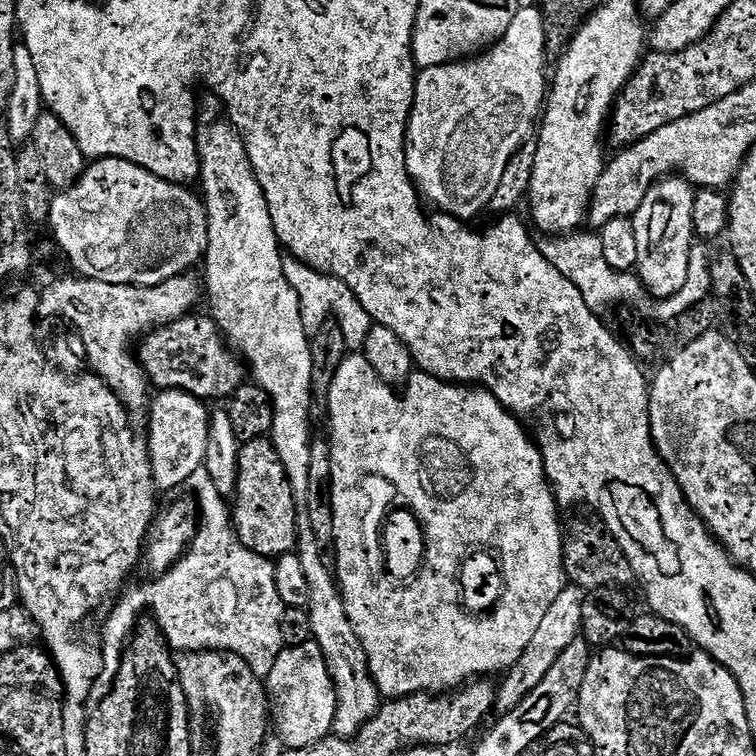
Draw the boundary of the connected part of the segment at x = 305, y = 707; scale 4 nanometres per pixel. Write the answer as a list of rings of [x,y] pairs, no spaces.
[[[308,642],[305,648],[281,652],[274,670],[266,677],[266,691],[274,717],[274,732],[280,735],[285,749],[312,748],[333,735],[336,691],[320,647]]]

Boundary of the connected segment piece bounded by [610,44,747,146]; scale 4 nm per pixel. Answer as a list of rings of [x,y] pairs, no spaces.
[[[704,44],[704,48],[691,45],[676,53],[645,55],[611,109],[612,140],[621,146],[633,146],[663,127],[714,106],[746,85],[740,80],[740,48],[712,48],[712,44]]]

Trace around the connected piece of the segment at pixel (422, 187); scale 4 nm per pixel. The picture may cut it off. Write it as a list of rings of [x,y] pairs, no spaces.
[[[528,6],[521,7],[520,11],[517,12],[516,17],[514,18],[514,22],[510,22],[510,30],[506,30],[506,34],[502,37],[502,39],[496,41],[495,44],[492,45],[491,48],[487,49],[483,54],[477,55],[475,58],[465,59],[463,62],[457,62],[454,64],[443,64],[442,66],[434,66],[433,68],[425,68],[423,71],[417,75],[416,78],[416,97],[414,98],[414,102],[412,103],[412,115],[410,117],[410,127],[408,130],[408,134],[406,137],[406,155],[408,157],[408,175],[412,177],[412,183],[416,185],[417,193],[425,201],[428,200],[433,204],[433,209],[439,210],[443,215],[446,216],[455,216],[457,220],[461,222],[472,222],[472,219],[475,218],[476,215],[479,214],[483,208],[487,209],[489,205],[492,203],[492,199],[494,198],[494,190],[498,190],[498,182],[502,182],[502,174],[506,170],[506,166],[509,162],[514,158],[514,154],[519,152],[520,147],[526,143],[529,139],[528,131],[531,130],[532,124],[528,119],[531,118],[532,115],[536,112],[536,103],[543,101],[546,96],[546,76],[544,80],[544,56],[546,57],[546,49],[548,46],[548,33],[546,31],[546,16],[543,11],[539,12],[536,8],[528,8]]]

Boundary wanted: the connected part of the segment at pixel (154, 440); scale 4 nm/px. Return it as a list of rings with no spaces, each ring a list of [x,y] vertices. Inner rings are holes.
[[[170,388],[155,393],[150,404],[151,412],[152,417],[148,420],[146,439],[148,441],[148,459],[152,461],[152,478],[157,489],[176,488],[183,480],[190,479],[197,469],[201,469],[201,458],[207,446],[210,408],[205,401],[197,399],[196,396],[191,396],[188,392],[179,392],[177,388]]]

